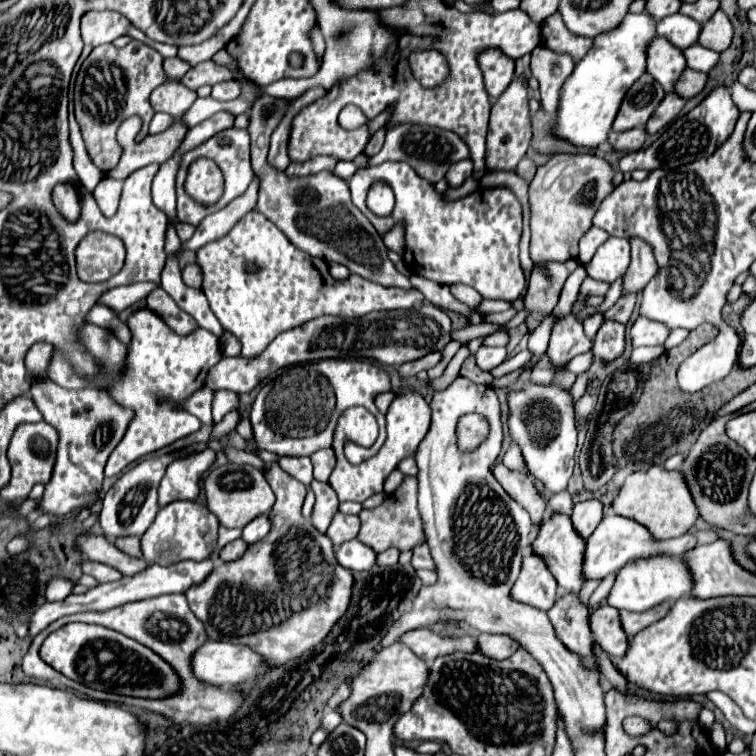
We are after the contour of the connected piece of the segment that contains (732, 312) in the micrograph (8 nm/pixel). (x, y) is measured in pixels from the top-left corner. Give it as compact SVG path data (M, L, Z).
M741 294L739 300L727 302L727 304L723 306L723 320L725 320L727 324L731 324L733 328L737 328L739 332L743 332L743 326L739 324L739 316L743 314L743 308L747 308L747 304L751 304L751 300L755 300L755 296Z

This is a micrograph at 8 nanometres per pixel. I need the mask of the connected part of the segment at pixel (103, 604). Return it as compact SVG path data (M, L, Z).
M183 560L171 566L161 566L161 564L149 564L141 574L137 572L135 576L123 576L117 582L111 584L99 584L97 588L87 590L85 594L71 594L61 602L47 602L43 604L31 618L31 628L29 634L37 636L43 628L47 628L53 620L59 620L65 614L77 614L77 612L103 612L103 610L111 610L115 606L121 606L129 600L141 600L141 598L155 598L161 594L175 594L175 592L185 592L191 584L201 582L209 572L213 570L213 562L211 560L203 560L203 562L195 562L195 560Z

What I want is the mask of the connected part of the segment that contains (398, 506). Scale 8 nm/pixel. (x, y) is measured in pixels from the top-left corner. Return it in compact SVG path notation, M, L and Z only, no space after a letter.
M405 476L403 484L381 506L373 510L361 510L359 518L361 518L361 532L357 538L363 544L371 546L375 552L385 552L391 546L399 550L411 550L427 542L423 536L423 524L421 524L423 520L417 510L417 478L415 476Z

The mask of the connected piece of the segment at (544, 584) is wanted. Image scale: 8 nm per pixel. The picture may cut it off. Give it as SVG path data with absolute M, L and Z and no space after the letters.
M529 554L523 558L521 574L511 590L511 596L539 610L549 610L553 606L557 596L557 580L551 576L547 562L539 554Z

